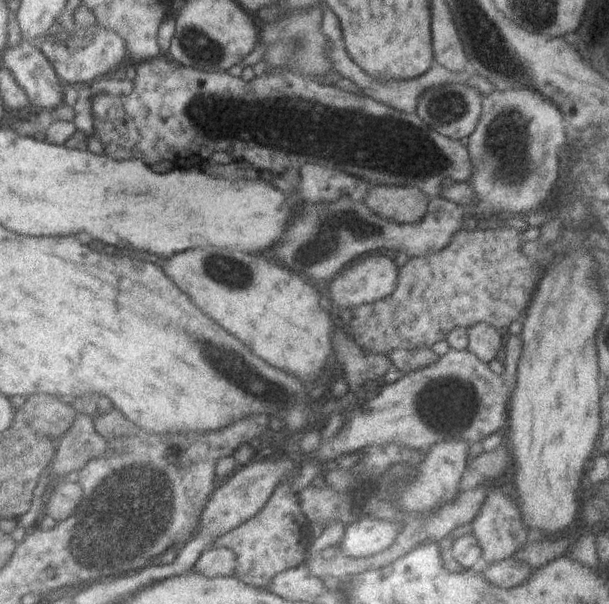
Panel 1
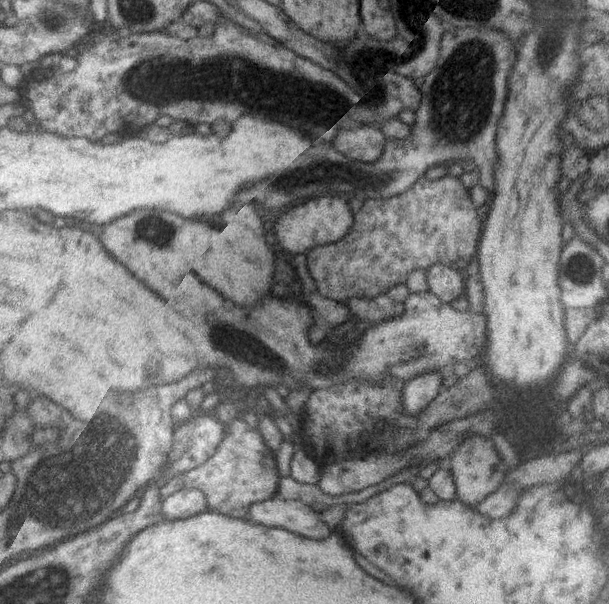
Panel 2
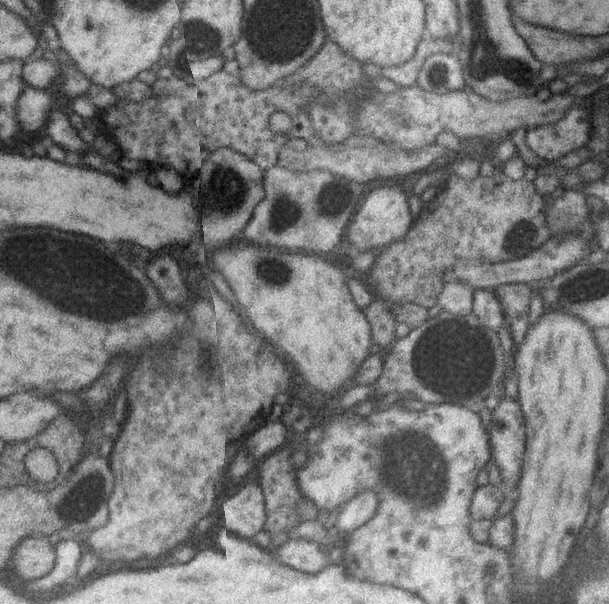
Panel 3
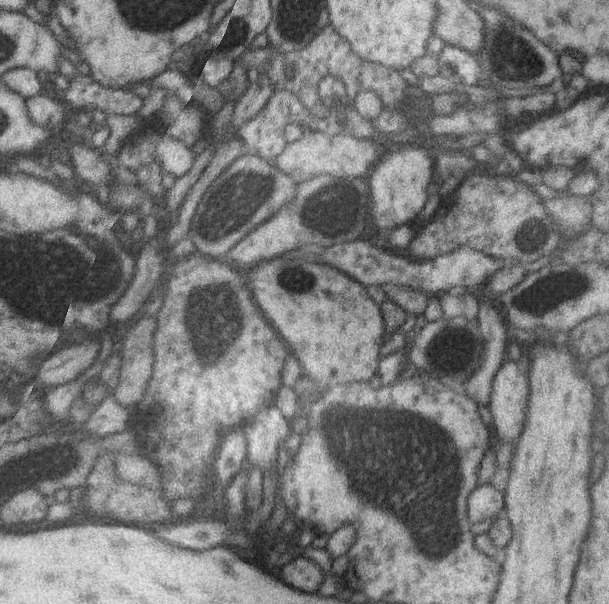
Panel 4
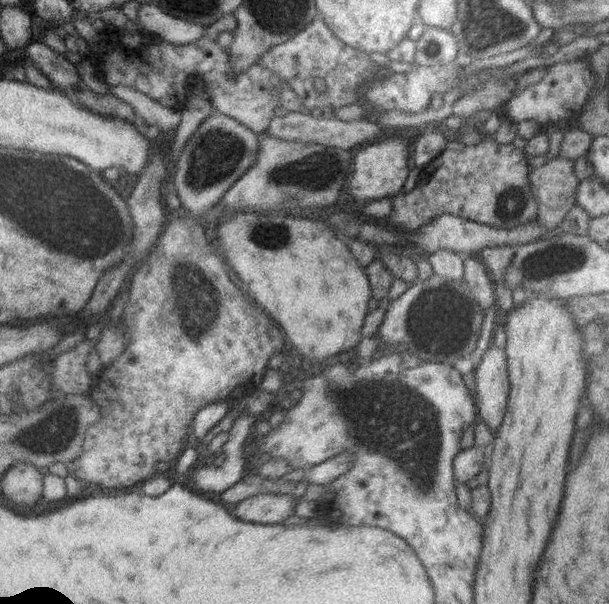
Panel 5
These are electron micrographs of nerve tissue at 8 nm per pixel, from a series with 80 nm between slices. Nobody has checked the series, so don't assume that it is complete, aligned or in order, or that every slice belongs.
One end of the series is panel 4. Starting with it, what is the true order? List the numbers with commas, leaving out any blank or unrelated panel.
4, 5, 3, 1, 2

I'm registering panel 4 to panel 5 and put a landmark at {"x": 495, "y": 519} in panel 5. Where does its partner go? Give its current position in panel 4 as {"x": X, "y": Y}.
{"x": 520, "y": 547}

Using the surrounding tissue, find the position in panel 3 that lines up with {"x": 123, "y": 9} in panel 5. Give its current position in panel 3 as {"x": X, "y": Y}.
{"x": 141, "y": 81}

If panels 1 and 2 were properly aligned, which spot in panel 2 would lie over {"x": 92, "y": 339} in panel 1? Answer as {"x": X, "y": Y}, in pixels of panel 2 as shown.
{"x": 34, "y": 319}

